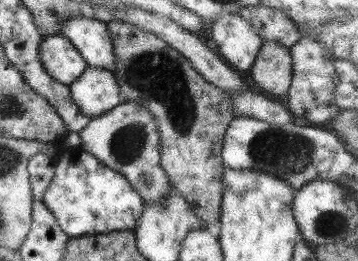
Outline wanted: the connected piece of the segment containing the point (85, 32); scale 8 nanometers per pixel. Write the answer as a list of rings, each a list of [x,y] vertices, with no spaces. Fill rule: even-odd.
[[[77,16],[55,26],[55,35],[66,37],[86,67],[111,70],[114,65],[113,45],[105,23],[90,17]]]

